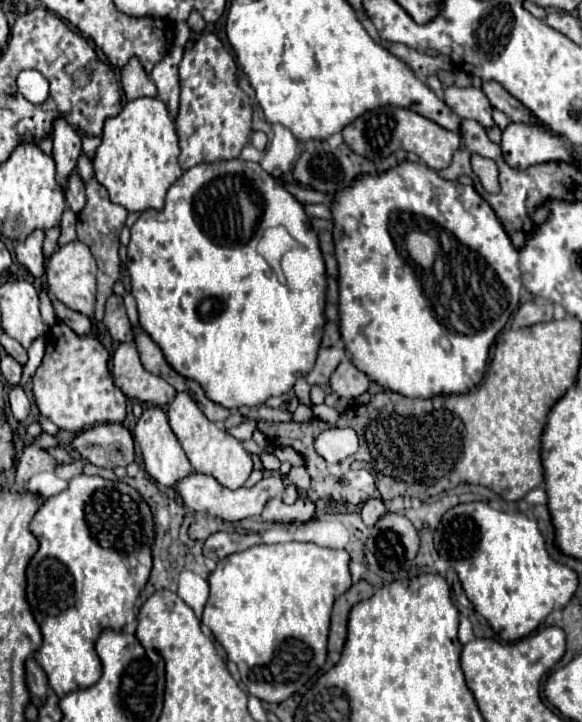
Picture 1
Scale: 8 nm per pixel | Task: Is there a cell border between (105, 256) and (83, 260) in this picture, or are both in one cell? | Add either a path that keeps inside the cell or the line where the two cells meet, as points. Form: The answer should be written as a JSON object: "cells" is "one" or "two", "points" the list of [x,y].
{"cells":"two","points":[[77,239],[90,248],[90,252],[92,252],[92,256],[94,256],[97,262],[97,298],[93,317]]}

